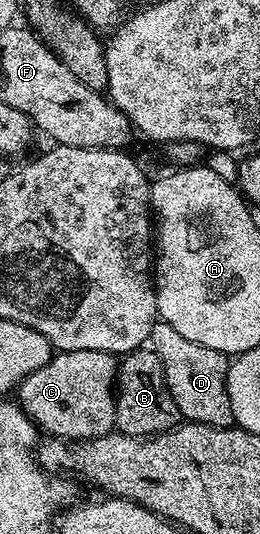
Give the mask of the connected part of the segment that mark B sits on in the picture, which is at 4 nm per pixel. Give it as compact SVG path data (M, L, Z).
M143 345L121 356L114 401L115 428L123 435L158 435L177 427L179 422L176 401L172 401L172 393L164 377L164 365L156 352Z

